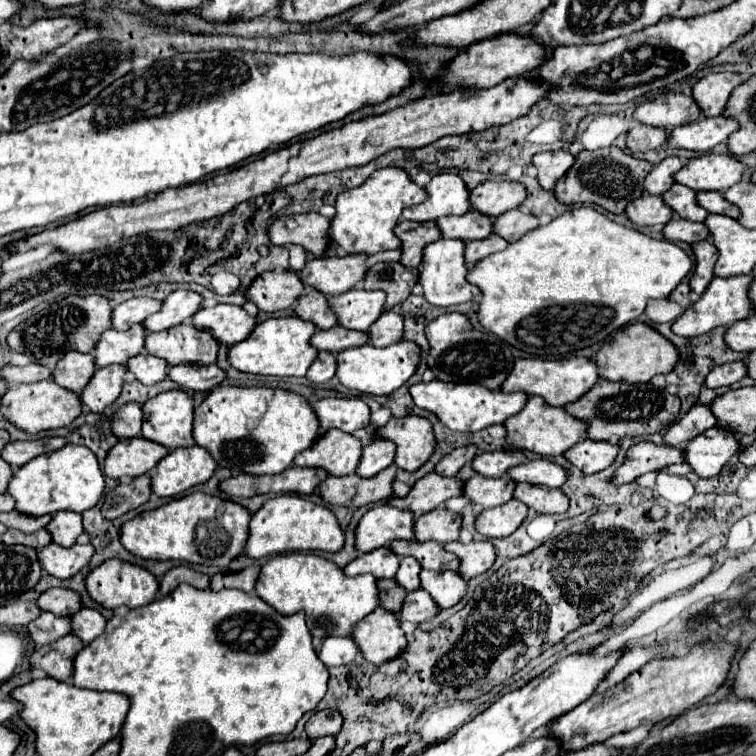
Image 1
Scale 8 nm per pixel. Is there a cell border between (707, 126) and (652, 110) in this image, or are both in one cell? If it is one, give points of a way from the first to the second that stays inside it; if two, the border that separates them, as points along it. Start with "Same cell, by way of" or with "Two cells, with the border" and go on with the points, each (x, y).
Two cells, with the border (668, 132), (677, 127), (693, 123), (693, 121), (697, 121), (702, 116)

